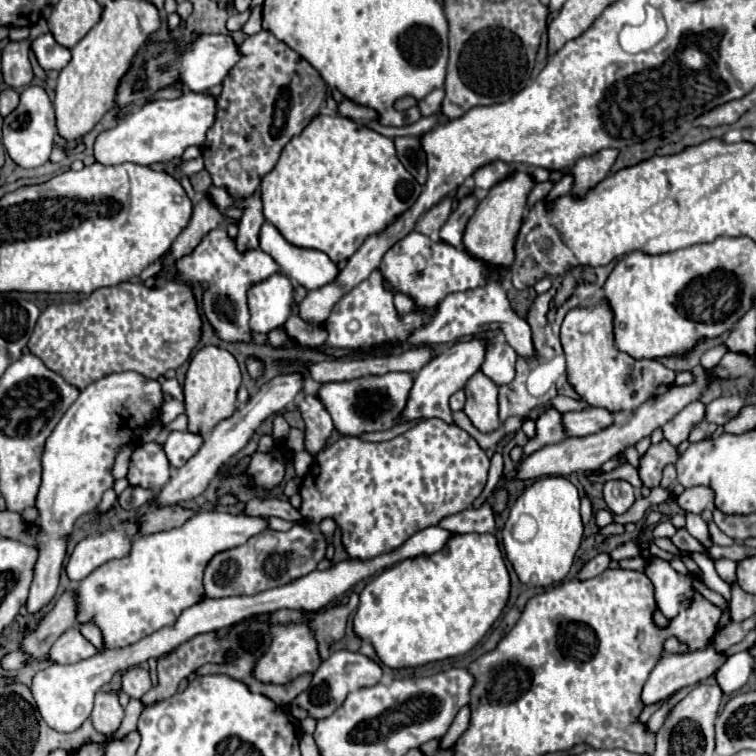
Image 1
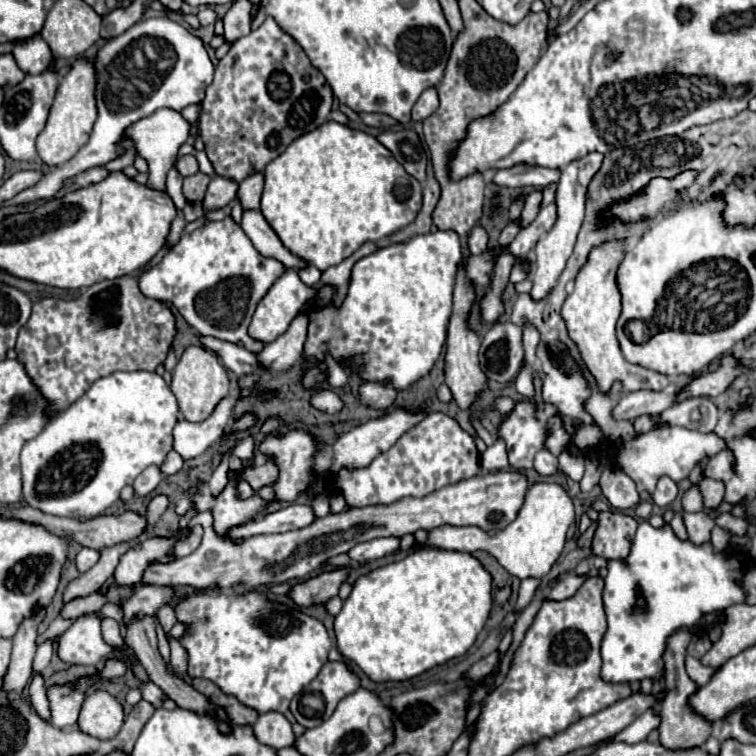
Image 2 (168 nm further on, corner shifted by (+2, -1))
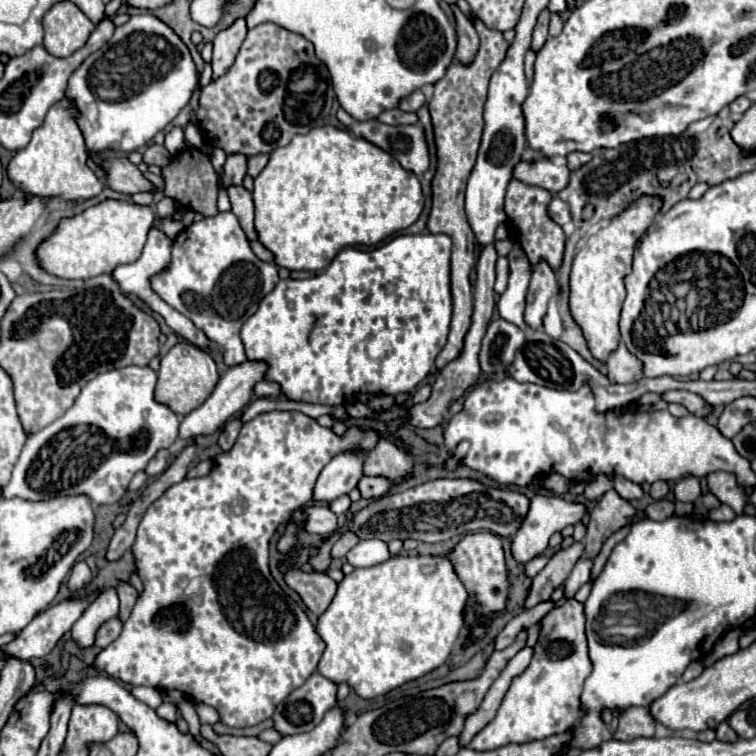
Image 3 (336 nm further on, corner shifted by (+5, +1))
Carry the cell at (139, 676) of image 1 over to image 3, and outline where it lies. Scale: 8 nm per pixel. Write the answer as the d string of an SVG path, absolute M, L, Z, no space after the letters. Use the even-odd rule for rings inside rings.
M164 702L160 708L156 708L156 714L158 714L162 720L174 724L174 722L176 722L176 704Z

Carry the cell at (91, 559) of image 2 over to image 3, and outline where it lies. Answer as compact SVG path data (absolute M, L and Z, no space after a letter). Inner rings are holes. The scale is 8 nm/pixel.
M80 560L80 562L76 562L74 564L74 568L72 568L72 574L70 574L70 578L68 578L68 588L70 590L82 590L82 588L86 588L88 584L90 584L90 580L92 580L92 572L90 572L90 568L88 568L88 564L84 562L84 560Z

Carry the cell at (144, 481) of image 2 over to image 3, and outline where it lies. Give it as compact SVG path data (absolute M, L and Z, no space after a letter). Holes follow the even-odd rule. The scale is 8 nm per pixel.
M160 450L160 452L150 460L150 464L146 466L146 472L148 472L150 476L158 476L158 474L162 474L164 468L166 468L166 464L168 464L168 456L170 456L168 450Z

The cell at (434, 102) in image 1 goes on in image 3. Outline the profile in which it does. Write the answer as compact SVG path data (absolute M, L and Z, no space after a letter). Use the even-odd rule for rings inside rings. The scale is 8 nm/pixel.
M414 90L412 94L408 94L398 102L398 108L404 112L416 112L424 102L426 102L426 96L422 94L422 90Z

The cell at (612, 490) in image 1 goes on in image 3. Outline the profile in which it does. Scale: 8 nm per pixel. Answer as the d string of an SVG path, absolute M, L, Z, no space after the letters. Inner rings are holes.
M622 476L614 478L614 490L616 490L616 486L618 486L618 494L626 500L636 500L636 498L642 498L642 494L644 494L640 484L636 484L632 480L626 480Z

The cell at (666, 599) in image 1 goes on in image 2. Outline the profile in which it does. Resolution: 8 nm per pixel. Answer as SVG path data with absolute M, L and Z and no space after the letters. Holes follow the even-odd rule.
M641 522L633 544L631 544L631 554L625 560L611 560L607 570L609 574L605 576L605 590L603 590L603 604L605 604L605 614L607 614L607 632L601 644L601 658L603 658L603 670L601 676L607 682L635 682L643 678L655 678L659 676L663 668L663 650L665 650L665 638L675 632L677 628L693 628L695 622L713 610L723 610L735 602L745 600L745 592L741 588L741 580L745 570L749 568L751 560L749 556L741 552L733 552L727 556L725 552L713 552L711 544L695 546L691 542L681 542L671 526L663 528L653 528L649 522ZM635 584L641 586L643 596L647 600L647 610L641 610L635 604Z

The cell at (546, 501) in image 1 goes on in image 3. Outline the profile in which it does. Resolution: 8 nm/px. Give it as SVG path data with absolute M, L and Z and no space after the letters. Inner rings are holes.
M534 494L534 498L530 500L530 510L528 516L524 518L524 524L520 526L520 530L516 532L516 536L512 538L512 554L518 562L526 564L528 560L532 560L536 554L544 552L544 548L548 546L548 540L554 532L566 528L566 526L574 526L578 524L586 514L586 506L578 504L578 502L566 502L560 496L542 496L542 494Z

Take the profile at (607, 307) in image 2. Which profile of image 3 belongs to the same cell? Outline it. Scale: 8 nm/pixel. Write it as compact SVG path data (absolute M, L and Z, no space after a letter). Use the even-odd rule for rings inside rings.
M640 196L620 214L616 214L610 224L598 228L592 236L588 236L586 244L574 258L570 272L570 310L574 320L580 324L584 338L588 340L590 352L598 360L606 360L606 356L618 346L618 320L626 296L624 278L632 272L632 256L638 238L654 222L656 214L662 210L662 204L664 202L660 196Z

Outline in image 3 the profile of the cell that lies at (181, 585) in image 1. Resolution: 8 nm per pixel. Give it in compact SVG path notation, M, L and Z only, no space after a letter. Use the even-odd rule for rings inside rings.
M316 504L316 506L308 506L306 508L308 514L308 524L306 530L310 534L332 534L338 528L338 516L324 504Z

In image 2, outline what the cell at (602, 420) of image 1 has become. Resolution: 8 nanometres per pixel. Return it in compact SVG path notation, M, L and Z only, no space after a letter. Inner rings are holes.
M637 390L625 394L617 406L613 408L615 420L635 420L643 414L659 414L665 408L673 406L673 392L653 392L653 390Z

